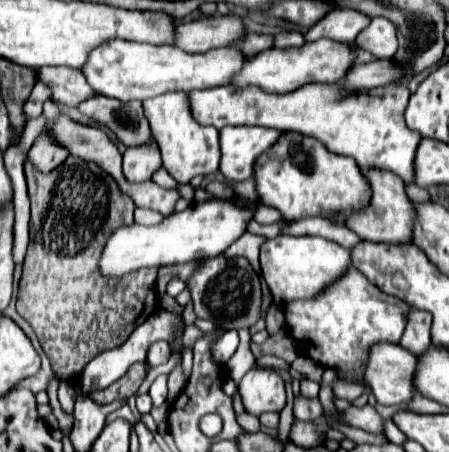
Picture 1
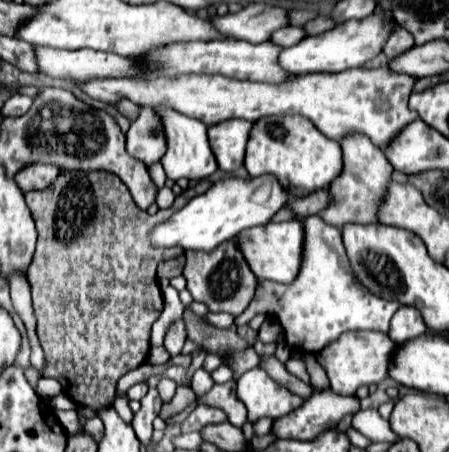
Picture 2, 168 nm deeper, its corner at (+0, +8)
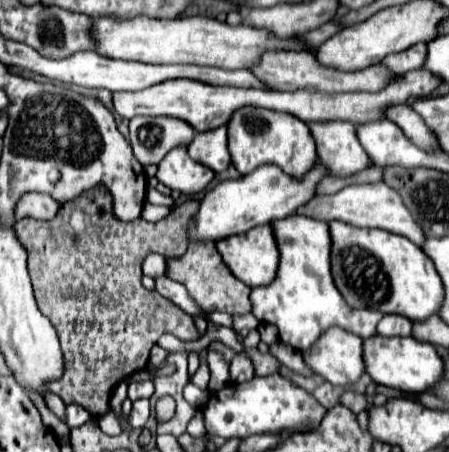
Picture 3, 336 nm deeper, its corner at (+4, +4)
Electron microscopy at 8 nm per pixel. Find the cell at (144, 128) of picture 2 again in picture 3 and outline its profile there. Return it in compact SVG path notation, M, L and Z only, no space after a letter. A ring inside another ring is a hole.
M135 116L129 122L129 132L133 154L143 166L159 164L169 150L189 144L195 134L191 124L167 116Z

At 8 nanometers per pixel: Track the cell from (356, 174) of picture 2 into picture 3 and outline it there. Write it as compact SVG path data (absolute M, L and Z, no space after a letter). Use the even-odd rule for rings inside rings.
M349 120L309 122L309 130L315 138L319 160L331 174L351 176L371 166L369 156L355 136L355 126Z

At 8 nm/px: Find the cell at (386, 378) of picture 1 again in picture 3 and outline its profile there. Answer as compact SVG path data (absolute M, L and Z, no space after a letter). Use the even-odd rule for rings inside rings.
M329 328L303 352L303 360L315 374L335 386L347 388L365 372L363 340L341 328Z

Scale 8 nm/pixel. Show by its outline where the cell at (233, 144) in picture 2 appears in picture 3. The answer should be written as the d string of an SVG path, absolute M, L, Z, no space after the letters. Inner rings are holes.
M221 126L215 130L197 132L193 142L187 146L187 154L213 172L227 170L231 164L231 154L227 150L227 128Z

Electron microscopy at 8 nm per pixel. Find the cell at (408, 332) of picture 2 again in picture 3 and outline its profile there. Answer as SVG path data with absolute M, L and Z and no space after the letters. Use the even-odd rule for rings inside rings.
M385 314L379 324L377 332L381 336L411 336L411 320L399 314Z

